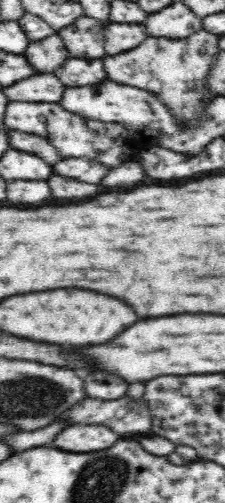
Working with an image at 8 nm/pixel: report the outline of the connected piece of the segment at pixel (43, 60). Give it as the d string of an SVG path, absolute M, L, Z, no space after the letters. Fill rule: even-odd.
M57 34L39 42L31 42L25 50L25 56L39 72L55 72L55 68L59 68L69 58L63 40Z

